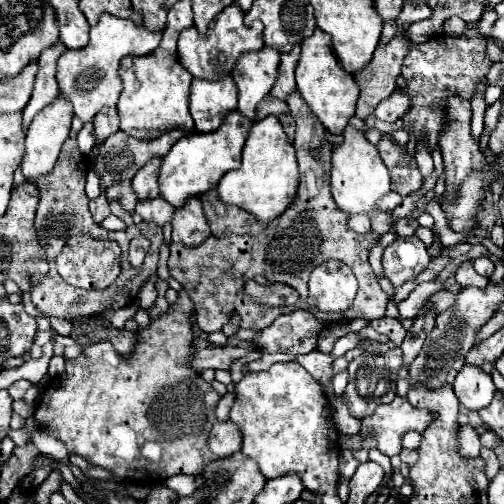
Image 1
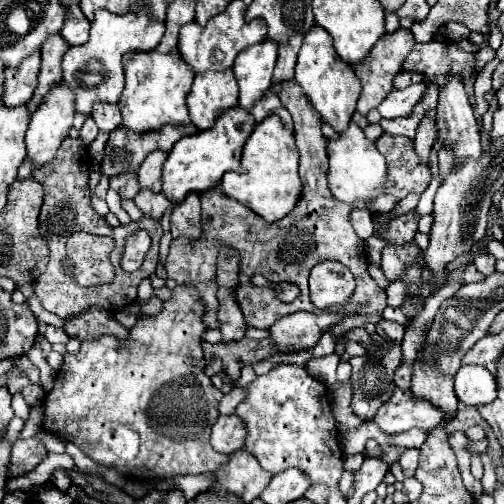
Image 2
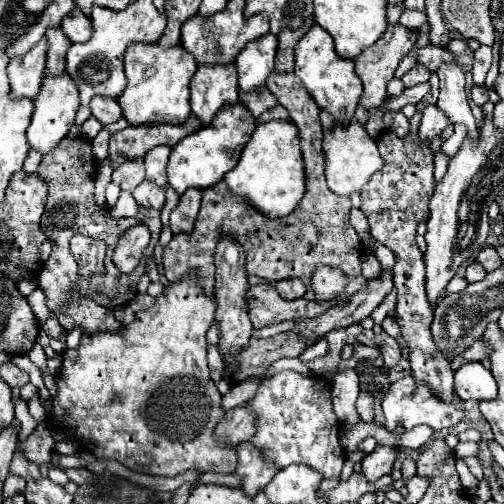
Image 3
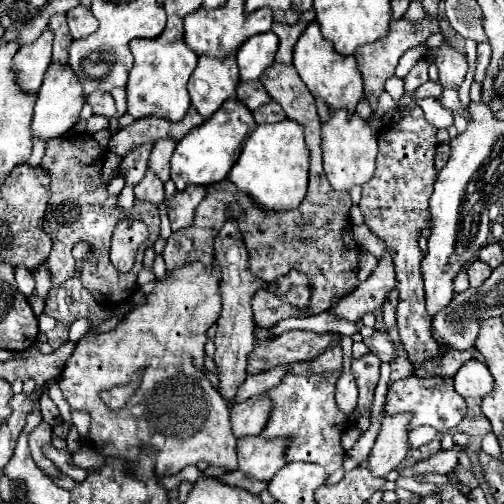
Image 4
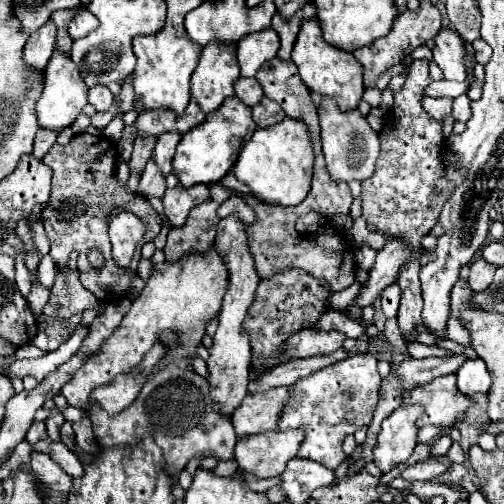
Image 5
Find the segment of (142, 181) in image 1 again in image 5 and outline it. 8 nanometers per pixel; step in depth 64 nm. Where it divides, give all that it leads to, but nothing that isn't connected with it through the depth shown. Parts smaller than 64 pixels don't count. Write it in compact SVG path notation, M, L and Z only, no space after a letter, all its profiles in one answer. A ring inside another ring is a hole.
M176 130L174 132L164 132L164 136L158 136L156 148L154 148L154 160L164 174L168 174L172 170L172 156L174 156L174 150L176 150L180 138L182 136Z

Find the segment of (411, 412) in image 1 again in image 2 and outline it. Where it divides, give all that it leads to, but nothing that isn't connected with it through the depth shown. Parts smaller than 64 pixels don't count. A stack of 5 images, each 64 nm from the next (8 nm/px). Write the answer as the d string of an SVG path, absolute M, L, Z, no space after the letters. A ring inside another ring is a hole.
M394 388L390 400L386 400L374 416L374 422L386 434L400 434L410 428L432 430L448 420L450 416L442 412L438 406L430 404L428 400L416 398L412 390L400 388Z

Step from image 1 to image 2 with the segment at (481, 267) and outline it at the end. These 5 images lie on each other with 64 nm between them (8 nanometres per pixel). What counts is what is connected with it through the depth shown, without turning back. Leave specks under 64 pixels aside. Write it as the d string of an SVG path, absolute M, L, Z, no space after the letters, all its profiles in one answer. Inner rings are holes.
M478 254L476 258L474 258L474 266L484 274L484 276L488 276L488 274L492 274L494 270L496 270L496 258L492 256L492 254Z

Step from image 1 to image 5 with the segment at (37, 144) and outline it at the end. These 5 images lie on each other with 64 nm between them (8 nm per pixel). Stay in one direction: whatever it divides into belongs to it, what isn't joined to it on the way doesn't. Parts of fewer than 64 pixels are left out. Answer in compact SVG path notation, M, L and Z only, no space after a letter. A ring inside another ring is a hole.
M54 50L48 66L46 66L46 86L42 92L42 98L36 104L36 112L38 112L38 126L42 128L50 128L50 130L62 130L66 126L70 126L76 116L82 112L82 108L88 104L86 100L86 84L80 78L80 68L70 60L70 56L66 52L58 52Z

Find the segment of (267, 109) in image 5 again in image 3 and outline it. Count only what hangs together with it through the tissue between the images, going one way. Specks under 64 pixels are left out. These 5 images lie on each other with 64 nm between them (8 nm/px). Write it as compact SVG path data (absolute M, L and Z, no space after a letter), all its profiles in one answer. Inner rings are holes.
M276 104L274 108L266 110L266 112L258 118L258 122L268 122L268 120L288 120L288 112L286 112L280 104Z

